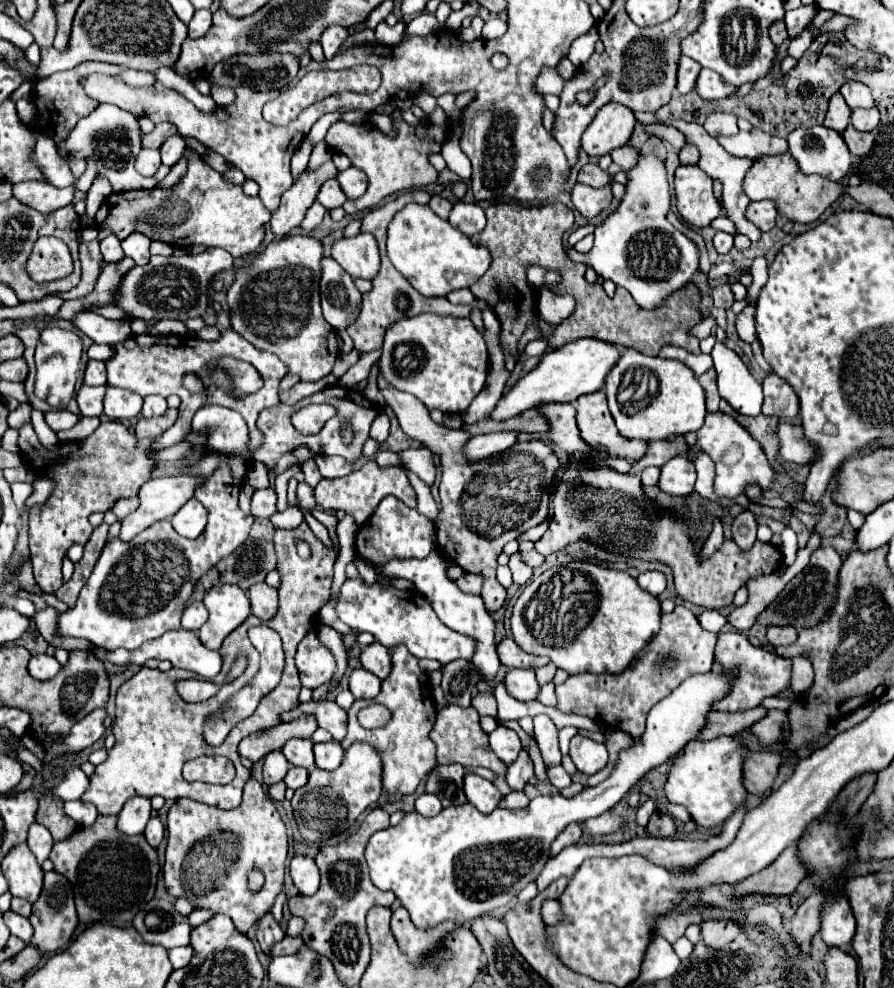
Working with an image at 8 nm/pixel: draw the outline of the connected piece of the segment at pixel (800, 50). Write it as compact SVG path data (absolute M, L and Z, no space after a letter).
M805 29L799 37L791 39L789 55L791 55L791 57L795 57L795 59L799 59L799 57L807 51L807 47L809 47L809 45L811 45L811 31L809 31L809 29Z

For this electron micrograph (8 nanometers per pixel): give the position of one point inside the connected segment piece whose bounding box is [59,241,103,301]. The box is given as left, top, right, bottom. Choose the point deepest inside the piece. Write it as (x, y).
(89, 254)

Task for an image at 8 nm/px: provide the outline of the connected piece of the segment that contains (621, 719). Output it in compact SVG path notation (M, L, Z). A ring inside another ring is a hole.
M677 605L673 613L663 613L661 631L647 643L641 657L635 659L623 673L579 673L571 675L563 685L557 685L557 709L561 709L563 713L587 715L595 721L619 727L633 739L639 739L645 731L645 717L655 703L667 697L689 675L711 671L715 643L717 633L705 631L687 607Z

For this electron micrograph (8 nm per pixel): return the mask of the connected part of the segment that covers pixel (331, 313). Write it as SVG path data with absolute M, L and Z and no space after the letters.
M323 257L321 263L321 307L323 317L333 329L341 331L351 325L361 307L361 293L353 283L353 277L341 269L333 257Z

